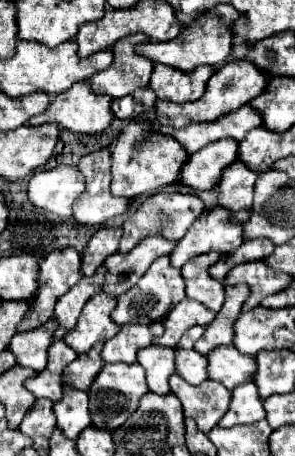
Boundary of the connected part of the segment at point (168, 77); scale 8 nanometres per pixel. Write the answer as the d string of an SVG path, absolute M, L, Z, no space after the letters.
M156 64L150 88L156 92L158 98L166 98L172 102L192 102L204 94L206 82L212 74L214 74L212 66L194 68L192 72L174 72L174 68Z

